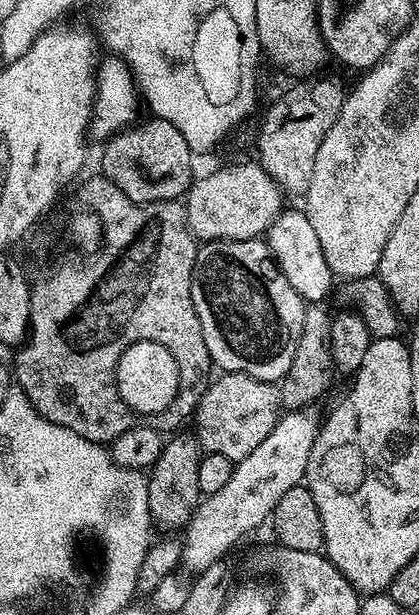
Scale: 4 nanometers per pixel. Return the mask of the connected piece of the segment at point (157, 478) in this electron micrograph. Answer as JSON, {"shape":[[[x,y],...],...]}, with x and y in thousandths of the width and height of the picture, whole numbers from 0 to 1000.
{"shape":[[[456,699],[434,701],[389,722],[382,746],[356,764],[353,824],[370,855],[387,863],[420,863],[437,859],[475,820],[475,746],[482,728],[470,706]]]}

